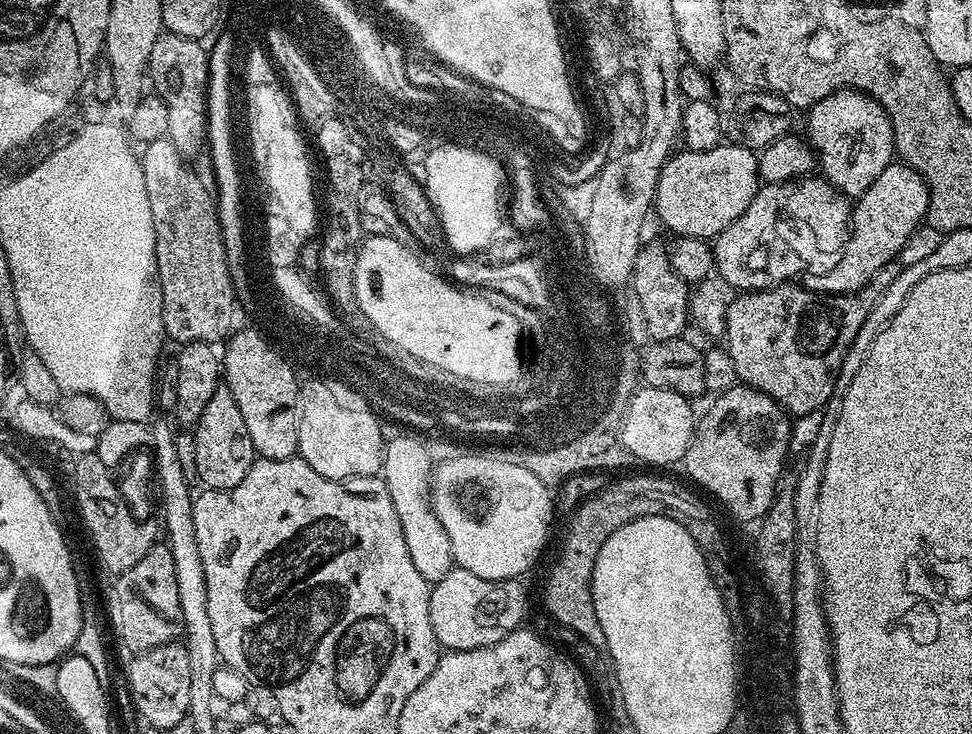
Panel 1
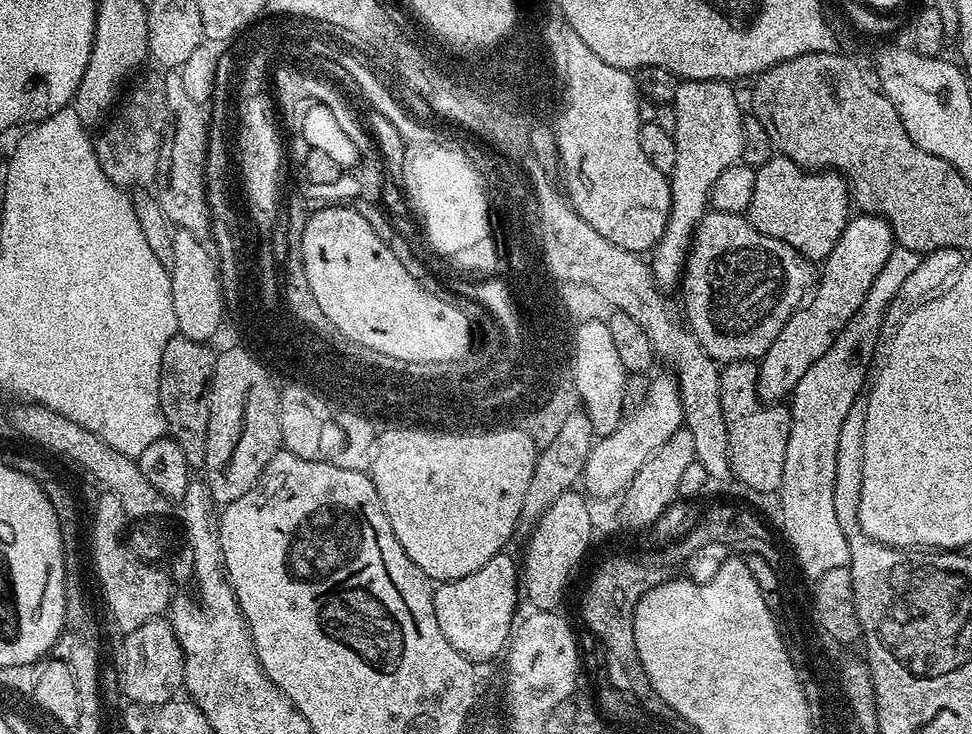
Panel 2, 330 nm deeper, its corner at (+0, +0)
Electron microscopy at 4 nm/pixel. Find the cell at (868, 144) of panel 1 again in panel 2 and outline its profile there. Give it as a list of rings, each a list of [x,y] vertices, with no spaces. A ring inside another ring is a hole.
[[[779,154],[756,169],[754,194],[746,213],[748,223],[778,242],[794,246],[807,260],[822,262],[838,246],[842,230],[850,219],[850,193],[848,182],[839,172],[809,170],[798,166],[790,158]]]

